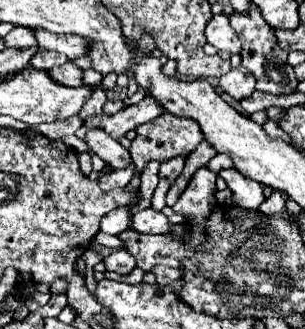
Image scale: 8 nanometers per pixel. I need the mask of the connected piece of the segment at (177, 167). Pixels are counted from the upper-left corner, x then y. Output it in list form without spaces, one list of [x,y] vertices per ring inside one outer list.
[[[174,157],[172,161],[164,161],[158,169],[158,177],[160,177],[160,183],[158,183],[158,189],[156,189],[156,203],[152,203],[154,209],[162,209],[166,205],[166,191],[170,189],[170,185],[174,183],[174,179],[182,173],[184,169],[184,157]]]

